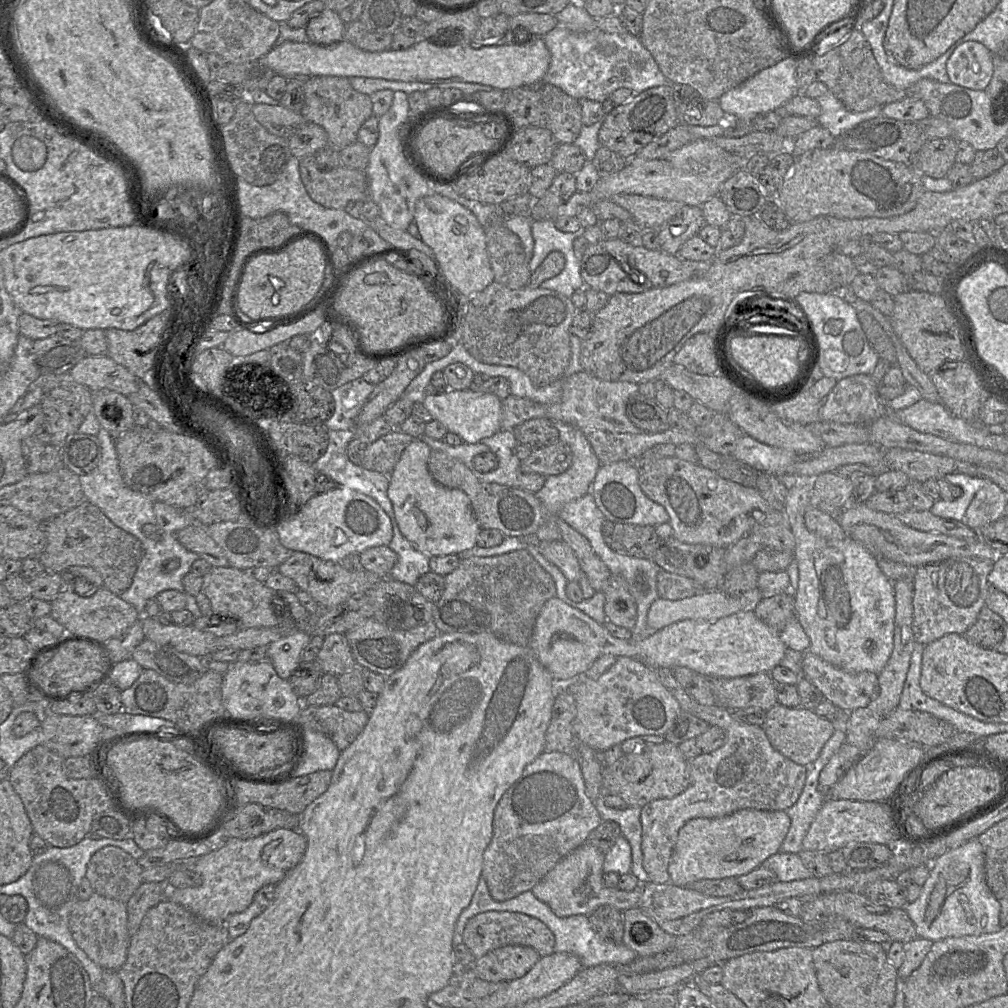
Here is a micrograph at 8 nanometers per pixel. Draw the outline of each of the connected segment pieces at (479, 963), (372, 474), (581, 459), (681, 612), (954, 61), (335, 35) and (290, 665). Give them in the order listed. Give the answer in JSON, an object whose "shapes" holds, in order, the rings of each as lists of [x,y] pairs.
{"shapes":[[[[507,945],[490,951],[477,958],[469,967],[475,975],[490,982],[507,982],[524,976],[541,958],[540,954],[531,947]]],[[[354,428],[329,430],[329,443],[325,452],[312,463],[316,472],[323,472],[329,475],[340,487],[347,487],[370,496],[378,502],[390,519],[396,520],[393,504],[387,494],[389,474],[366,469],[348,458],[347,445],[354,437]]],[[[561,421],[552,422],[559,432],[559,440],[570,447],[573,454],[573,460],[570,467],[565,472],[558,475],[547,476],[543,487],[535,493],[547,514],[547,521],[540,526],[535,533],[540,542],[560,539],[560,533],[556,525],[556,517],[559,517],[559,511],[565,504],[586,493],[590,493],[595,475],[602,465],[581,430]]],[[[758,588],[739,597],[728,596],[722,590],[713,590],[704,591],[681,600],[657,598],[648,610],[647,625],[652,631],[658,631],[672,623],[682,620],[714,621],[733,615],[739,611],[753,610],[762,599],[763,595]]],[[[980,42],[959,45],[946,65],[951,83],[975,91],[983,91],[993,76],[993,54]]],[[[325,8],[313,14],[313,18],[305,28],[309,42],[317,45],[330,45],[344,39],[344,22],[338,13]]],[[[294,630],[267,646],[267,659],[278,676],[289,679],[301,662],[301,654],[311,639],[306,630]]]]}

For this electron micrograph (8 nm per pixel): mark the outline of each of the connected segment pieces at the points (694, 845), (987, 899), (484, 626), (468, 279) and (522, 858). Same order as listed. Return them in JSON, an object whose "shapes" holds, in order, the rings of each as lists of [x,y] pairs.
{"shapes":[[[[741,809],[717,818],[694,818],[679,831],[668,866],[670,882],[685,887],[702,879],[737,878],[780,851],[790,817],[782,810]]],[[[978,839],[948,850],[930,864],[930,874],[919,898],[905,906],[918,937],[935,942],[1000,931],[1000,903],[986,883],[984,866],[984,850]]],[[[515,550],[490,557],[472,556],[462,559],[459,566],[445,576],[443,594],[434,605],[433,622],[440,633],[486,632],[515,645],[529,646],[543,605],[555,596],[555,581],[527,550]]],[[[431,189],[416,202],[413,221],[418,227],[420,239],[431,248],[445,280],[459,296],[468,298],[494,281],[485,227],[469,209]]],[[[545,751],[541,753],[534,761],[524,768],[519,779],[505,791],[495,808],[493,835],[483,854],[483,868],[481,875],[486,879],[491,896],[495,900],[504,901],[514,898],[525,891],[531,890],[561,859],[585,843],[591,831],[598,827],[601,822],[602,819],[594,802],[586,793],[581,767],[576,757],[571,752]]]]}

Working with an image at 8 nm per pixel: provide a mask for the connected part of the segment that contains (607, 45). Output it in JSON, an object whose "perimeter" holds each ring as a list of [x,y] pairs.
{"perimeter":[[[560,24],[543,36],[550,53],[550,64],[542,84],[550,83],[577,100],[602,103],[619,88],[640,93],[652,87],[668,84],[649,50],[639,36],[627,33],[608,33],[598,28],[575,33]]]}

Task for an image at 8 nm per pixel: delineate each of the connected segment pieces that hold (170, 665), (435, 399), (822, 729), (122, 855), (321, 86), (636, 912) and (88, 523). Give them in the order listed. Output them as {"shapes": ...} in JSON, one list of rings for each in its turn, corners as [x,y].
{"shapes":[[[[148,639],[135,648],[131,658],[144,669],[154,670],[167,680],[179,684],[192,684],[209,670],[200,657]]],[[[451,389],[444,393],[417,395],[433,419],[440,421],[449,432],[458,434],[463,442],[478,443],[501,430],[501,399],[491,392],[477,393],[470,389]]],[[[777,703],[766,712],[761,726],[774,749],[796,764],[809,766],[820,755],[825,743],[834,734],[833,724],[803,707],[789,708]]],[[[105,846],[91,857],[86,878],[94,893],[127,904],[143,883],[143,870],[137,860],[123,849]]],[[[315,76],[303,81],[303,105],[300,114],[306,122],[320,125],[327,133],[328,145],[340,150],[355,141],[361,125],[372,114],[369,95],[356,91],[348,77]]],[[[639,907],[623,911],[622,943],[638,956],[649,956],[673,949],[676,936],[665,932]]],[[[84,500],[71,510],[40,524],[47,538],[47,545],[38,558],[45,567],[45,571],[62,573],[72,566],[88,566],[101,575],[103,587],[112,593],[120,596],[130,588],[143,556],[142,544],[135,536],[117,527],[97,506]]]]}

